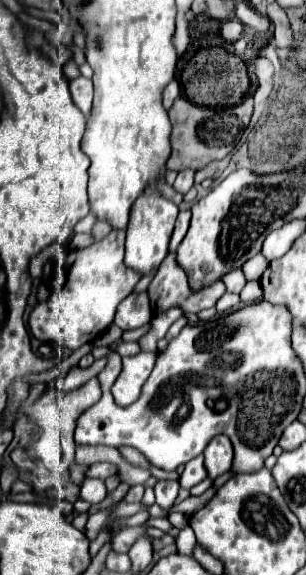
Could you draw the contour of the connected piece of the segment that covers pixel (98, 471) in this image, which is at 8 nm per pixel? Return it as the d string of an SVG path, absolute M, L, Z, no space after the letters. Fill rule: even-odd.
M95 463L89 467L89 471L85 473L87 477L101 477L101 479L107 479L111 475L117 475L117 465L113 463Z

